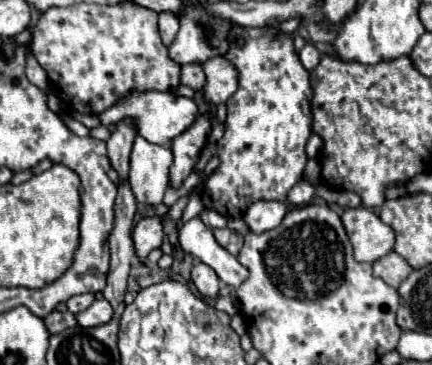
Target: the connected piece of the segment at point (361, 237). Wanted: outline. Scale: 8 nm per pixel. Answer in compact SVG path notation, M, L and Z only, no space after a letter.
M364 206L346 208L342 224L358 262L374 262L394 248L394 230Z

